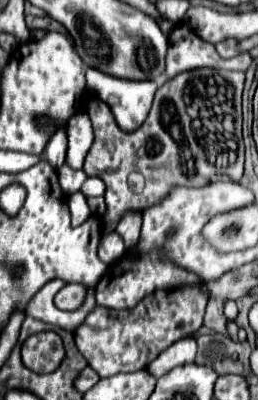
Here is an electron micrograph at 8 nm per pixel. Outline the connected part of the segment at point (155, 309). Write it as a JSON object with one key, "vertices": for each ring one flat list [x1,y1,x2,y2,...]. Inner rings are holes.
{"vertices":[[199,287,159,289,147,299,139,301,135,309,115,311,97,305,75,329,75,345,101,377,139,371,145,369,169,345,199,331,203,325,205,305,207,295]]}

